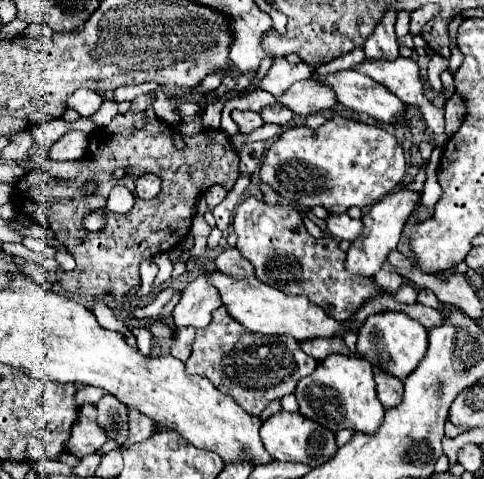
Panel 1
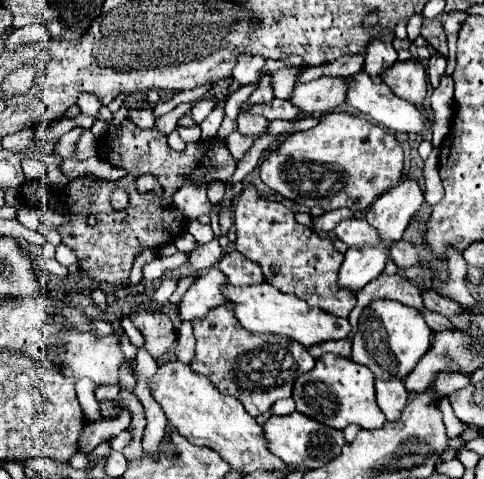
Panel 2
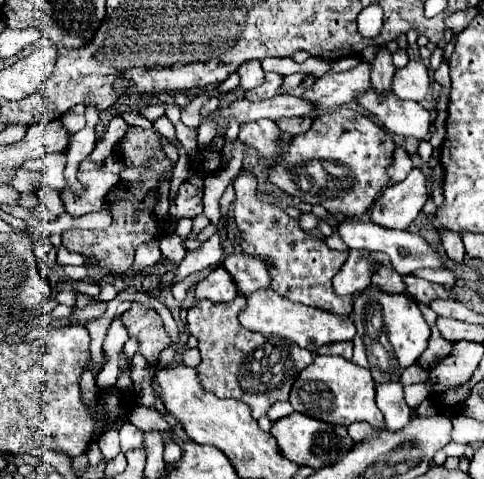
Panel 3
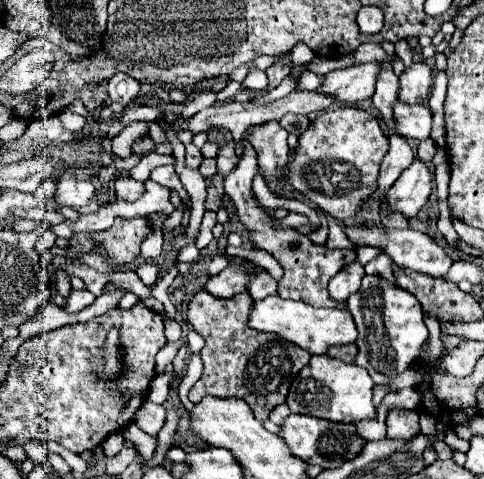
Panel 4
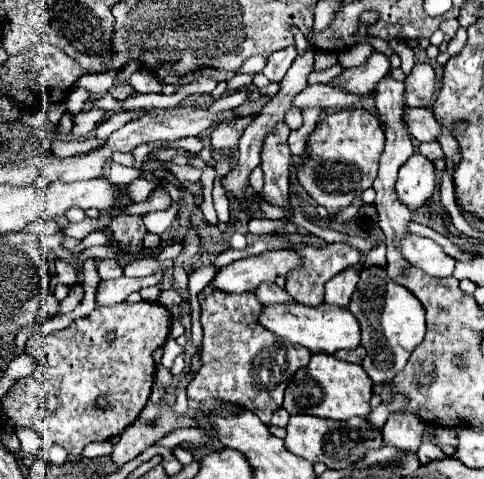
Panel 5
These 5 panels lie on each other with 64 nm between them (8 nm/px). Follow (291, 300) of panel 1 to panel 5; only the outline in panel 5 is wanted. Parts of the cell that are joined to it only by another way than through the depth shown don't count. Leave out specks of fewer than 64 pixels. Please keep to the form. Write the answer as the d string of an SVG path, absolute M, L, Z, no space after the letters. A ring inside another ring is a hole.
M298 302L292 304L266 304L260 314L260 324L270 332L286 338L290 342L306 346L310 352L328 352L334 354L338 350L352 350L360 346L360 322L348 308L328 308L320 306L304 306Z

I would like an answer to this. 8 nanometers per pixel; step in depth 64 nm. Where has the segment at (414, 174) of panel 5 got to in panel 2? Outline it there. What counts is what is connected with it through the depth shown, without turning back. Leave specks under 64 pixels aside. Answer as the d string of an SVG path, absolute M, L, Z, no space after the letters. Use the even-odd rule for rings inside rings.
M406 178L374 200L366 212L366 220L380 232L380 236L384 236L384 240L400 240L422 202L424 192L418 180Z

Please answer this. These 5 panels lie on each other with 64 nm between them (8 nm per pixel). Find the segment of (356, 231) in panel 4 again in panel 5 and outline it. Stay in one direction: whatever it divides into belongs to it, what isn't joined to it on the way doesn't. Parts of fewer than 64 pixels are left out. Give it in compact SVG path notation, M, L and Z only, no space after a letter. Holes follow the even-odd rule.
M408 234L404 238L402 256L412 262L412 266L422 268L426 274L432 274L436 278L452 276L456 266L456 258L448 256L434 240L416 234Z

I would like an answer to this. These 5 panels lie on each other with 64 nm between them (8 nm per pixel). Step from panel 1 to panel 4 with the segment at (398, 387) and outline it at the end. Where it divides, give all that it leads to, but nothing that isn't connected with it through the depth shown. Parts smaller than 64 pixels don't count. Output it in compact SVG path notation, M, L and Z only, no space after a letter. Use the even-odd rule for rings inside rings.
M392 408L386 418L390 440L412 440L420 432L420 416L418 412L410 412L404 408Z

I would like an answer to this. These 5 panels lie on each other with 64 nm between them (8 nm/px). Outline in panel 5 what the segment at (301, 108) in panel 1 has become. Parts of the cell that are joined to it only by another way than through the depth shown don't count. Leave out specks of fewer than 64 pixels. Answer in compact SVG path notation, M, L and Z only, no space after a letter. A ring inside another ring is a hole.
M374 52L364 64L344 70L332 84L342 86L348 92L364 94L370 92L390 72L390 60L384 52Z

